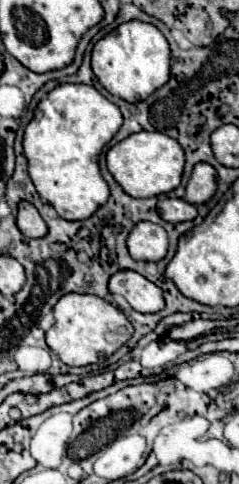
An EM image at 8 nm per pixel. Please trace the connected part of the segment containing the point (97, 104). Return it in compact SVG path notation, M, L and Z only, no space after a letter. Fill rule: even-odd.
M59 84L37 104L37 108L41 110L41 114L37 114L37 118L33 118L27 124L23 134L23 154L27 158L29 176L41 200L51 204L61 218L85 220L109 198L109 186L99 172L97 158L105 148L105 144L121 128L123 116L113 102L109 102L101 92L97 92L93 86L87 84Z

